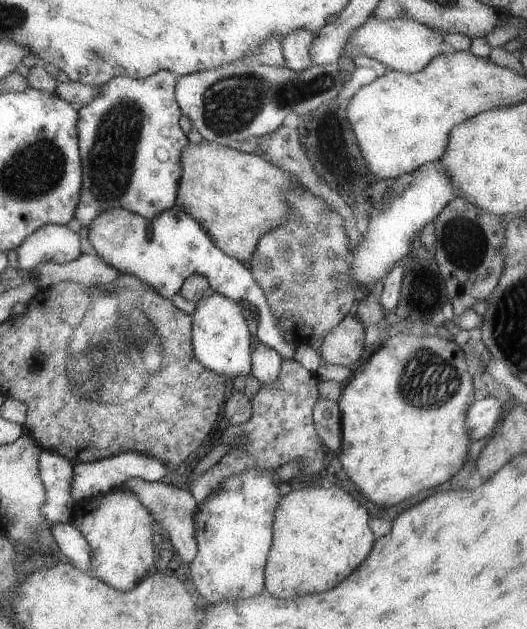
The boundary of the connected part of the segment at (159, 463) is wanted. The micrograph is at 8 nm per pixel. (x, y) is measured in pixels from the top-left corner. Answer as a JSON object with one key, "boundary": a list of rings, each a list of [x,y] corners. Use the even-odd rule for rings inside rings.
{"boundary":[[[132,451],[106,457],[99,461],[77,463],[75,465],[71,495],[75,502],[78,503],[86,500],[86,498],[92,498],[92,496],[102,496],[113,488],[125,486],[125,481],[129,478],[134,478],[134,476],[147,481],[164,481],[164,477],[170,471],[171,468],[162,459]]]}

